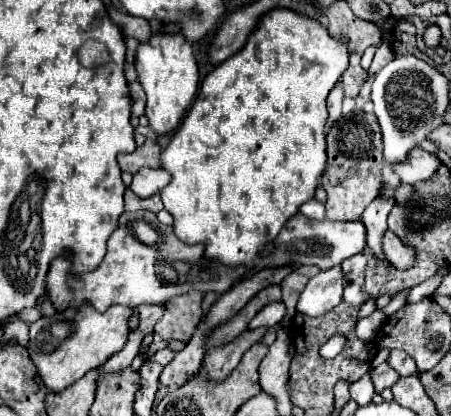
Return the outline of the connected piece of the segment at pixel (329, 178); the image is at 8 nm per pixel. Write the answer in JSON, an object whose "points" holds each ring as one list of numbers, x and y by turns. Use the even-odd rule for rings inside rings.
{"points":[[352,112,342,116,328,128,328,164,322,176,322,188,328,194,328,220,358,220,362,210,380,194,382,188,382,130,378,118,368,112]]}

